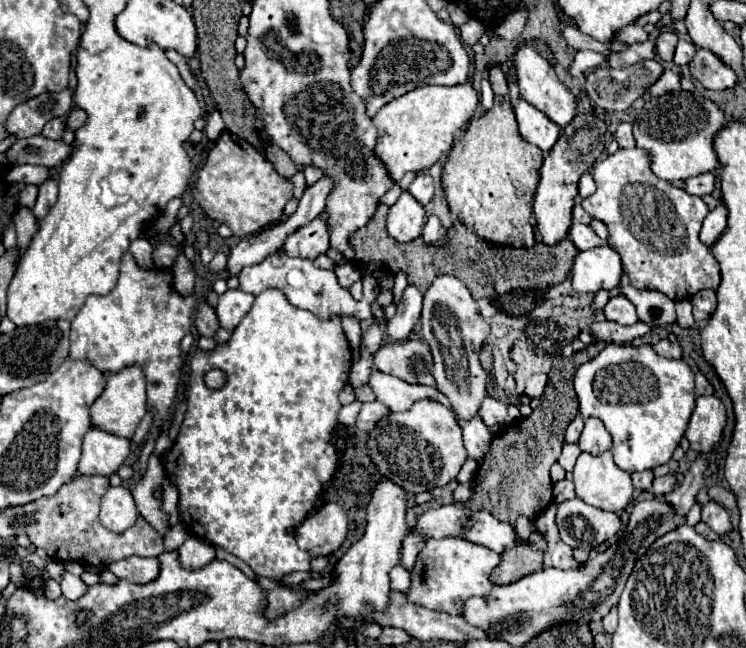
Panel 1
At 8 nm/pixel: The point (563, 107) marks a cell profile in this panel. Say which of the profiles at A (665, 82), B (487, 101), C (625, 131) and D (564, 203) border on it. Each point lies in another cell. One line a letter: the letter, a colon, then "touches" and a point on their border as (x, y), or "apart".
A: apart
B: apart
C: apart
D: touches (569, 121)

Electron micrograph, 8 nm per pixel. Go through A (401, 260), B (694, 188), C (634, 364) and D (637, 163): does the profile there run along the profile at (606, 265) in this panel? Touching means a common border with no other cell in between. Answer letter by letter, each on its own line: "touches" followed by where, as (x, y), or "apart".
A: touches (572, 263)
B: apart
C: apart
D: touches (620, 258)

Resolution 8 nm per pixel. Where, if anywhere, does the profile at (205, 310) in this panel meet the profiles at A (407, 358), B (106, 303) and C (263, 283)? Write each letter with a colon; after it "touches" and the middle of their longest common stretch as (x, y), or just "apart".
A: apart
B: touches (194, 312)
C: apart

